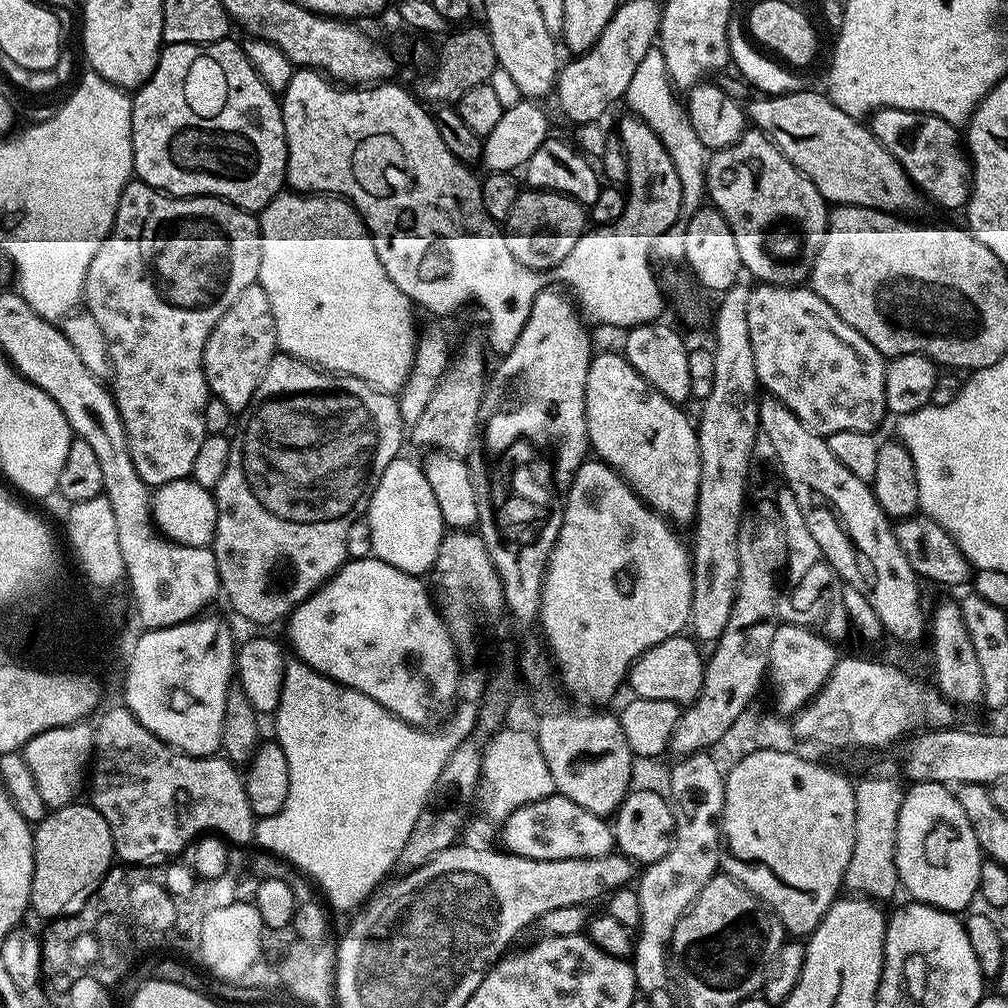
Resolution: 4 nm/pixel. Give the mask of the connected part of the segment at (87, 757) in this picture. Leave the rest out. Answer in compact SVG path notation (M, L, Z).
M84 722L71 724L70 727L55 728L44 731L30 740L22 750L22 755L31 774L35 778L38 792L44 804L51 809L57 809L64 804L71 803L77 796L76 786L82 778L82 770L89 765L95 749L95 733Z

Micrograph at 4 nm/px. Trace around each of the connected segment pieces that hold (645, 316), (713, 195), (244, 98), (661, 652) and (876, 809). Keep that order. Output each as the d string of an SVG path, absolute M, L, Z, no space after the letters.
M639 118L629 119L621 122L618 134L624 155L628 159L627 196L620 219L607 226L592 226L585 230L574 244L574 250L570 250L568 257L554 269L554 276L569 288L567 291L579 315L589 325L609 324L610 327L621 330L659 321L663 317L660 315L666 312L665 298L660 292L660 282L654 268L652 272L654 264L649 257L648 240L649 237L660 235L675 224L682 207L682 184L678 180L678 171L666 146L647 122Z
M759 130L745 131L730 146L711 153L707 161L707 199L721 212L738 242L738 254L745 273L761 284L776 284L780 288L800 286L809 279L810 261L820 249L828 229L830 205L807 176L795 168L780 153L775 144Z
M225 38L216 44L169 44L160 53L160 60L151 78L135 89L132 96L132 166L135 175L150 187L174 196L219 196L237 208L259 214L285 187L288 175L288 139L284 129L284 113L277 93L271 92L254 70L243 47L232 38Z
M681 634L671 636L662 642L658 642L653 648L647 648L642 655L628 669L626 677L627 687L632 687L631 695L636 698L654 698L655 700L665 700L666 702L674 702L681 706L687 706L698 698L698 694L702 690L702 682L704 681L704 665L705 657L700 657L702 651L701 645L697 643L691 635Z
M868 776L855 785L855 790L854 854L850 854L850 862L844 871L843 887L857 896L885 902L895 894L896 888L898 892L901 887L896 865L896 839L905 789L888 776Z

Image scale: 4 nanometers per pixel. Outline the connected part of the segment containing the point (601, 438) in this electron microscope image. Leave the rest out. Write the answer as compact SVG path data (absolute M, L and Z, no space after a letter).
M619 351L593 355L588 363L584 391L584 417L588 427L591 451L608 467L619 472L633 492L673 525L691 525L696 519L698 482L700 481L700 447L693 421L688 421L685 409L670 402L662 393L651 388L630 366Z

